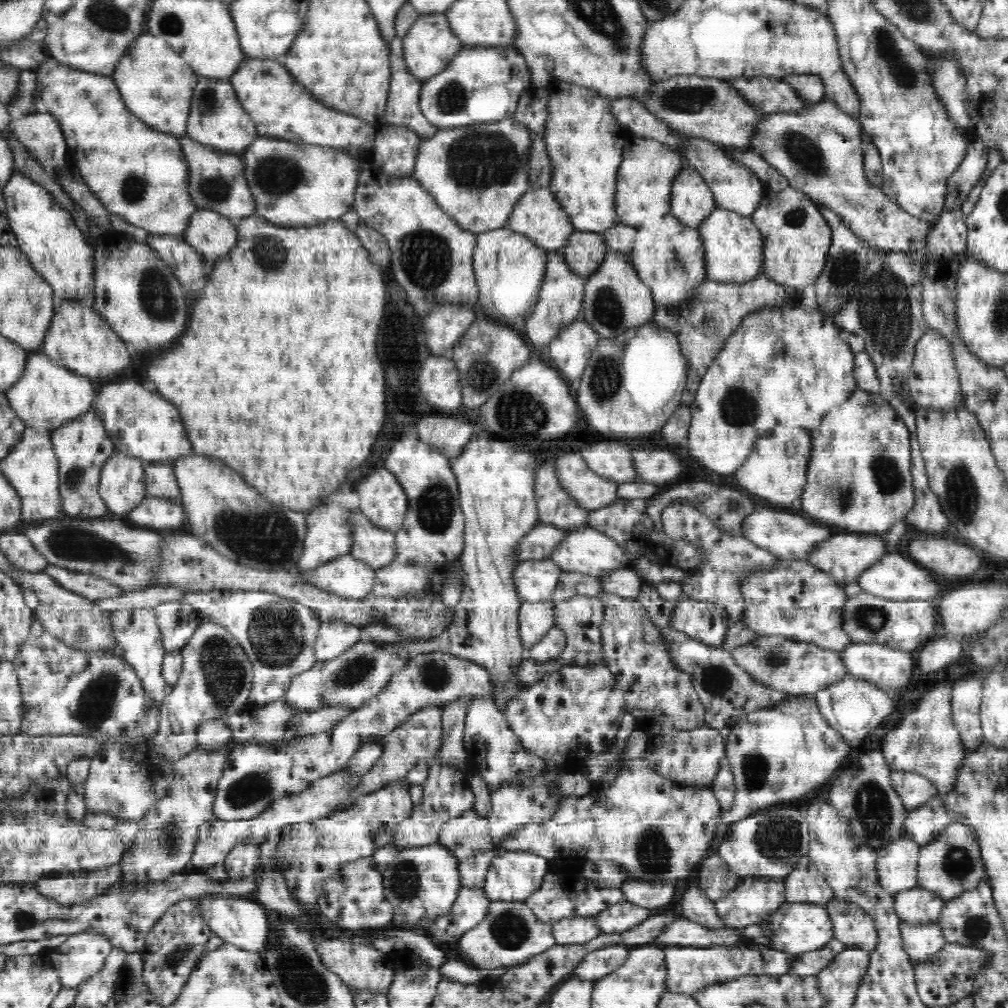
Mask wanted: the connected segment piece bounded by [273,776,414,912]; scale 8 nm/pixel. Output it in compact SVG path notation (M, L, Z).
M404 776L380 790L358 797L348 808L334 811L327 817L285 826L278 833L279 843L273 858L277 860L293 899L308 906L310 911L319 912L317 902L324 885L340 871L341 865L372 857L379 848L392 844L398 824L410 816L414 806L409 788Z

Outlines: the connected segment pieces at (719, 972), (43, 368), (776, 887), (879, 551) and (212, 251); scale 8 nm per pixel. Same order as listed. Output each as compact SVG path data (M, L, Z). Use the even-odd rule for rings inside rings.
M754 944L738 945L712 945L711 947L695 946L664 946L667 990L673 993L693 995L701 991L705 986L723 983L726 980L738 977L753 977L767 975L768 977L780 977L789 974L789 968L793 958L792 954L782 950L771 949L768 945Z
M38 351L28 356L24 372L18 382L4 391L12 410L27 428L52 431L90 410L97 395L97 388L92 384L94 382L88 377L54 364L43 352Z
M745 877L738 888L716 902L716 912L725 926L743 929L750 924L760 924L773 915L782 903L786 903L782 880Z
M842 532L830 536L830 540L819 542L812 551L806 555L805 560L822 572L828 573L839 583L846 585L857 581L857 578L869 569L879 558L886 554L886 546L876 536L866 536L864 533Z
M196 209L182 236L206 261L216 262L238 244L235 221L213 210Z

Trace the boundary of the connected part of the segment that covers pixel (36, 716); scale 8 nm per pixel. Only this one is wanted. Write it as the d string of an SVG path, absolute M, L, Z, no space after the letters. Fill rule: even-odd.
M34 621L27 640L22 642L19 654L13 661L20 681L22 695L21 732L30 736L81 735L86 738L136 739L154 737L160 727L160 709L150 702L140 677L132 666L108 651L86 653L70 649L64 642L44 631L38 621Z

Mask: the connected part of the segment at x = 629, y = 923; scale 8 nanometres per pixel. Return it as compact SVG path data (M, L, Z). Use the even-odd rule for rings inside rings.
M622 902L610 905L593 917L602 933L612 934L624 933L627 930L633 929L634 926L638 926L638 924L644 922L652 914L654 912L650 908L646 910L646 908L636 906L631 902Z

